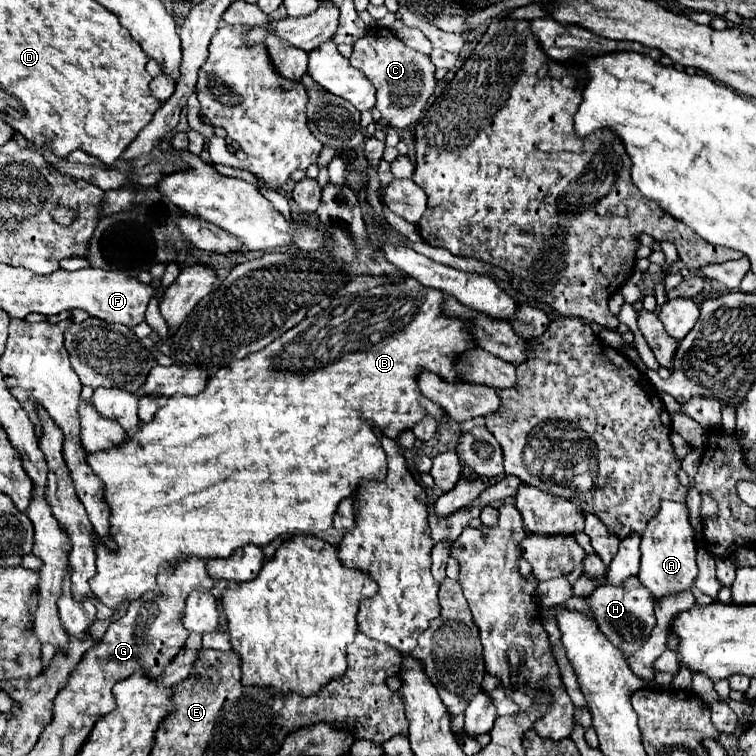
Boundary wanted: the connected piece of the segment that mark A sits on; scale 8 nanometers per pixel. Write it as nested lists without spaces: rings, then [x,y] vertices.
[[[664,500],[660,504],[660,512],[650,520],[648,528],[642,534],[640,552],[642,560],[640,560],[638,578],[640,584],[652,592],[656,604],[660,604],[660,600],[666,596],[676,596],[692,590],[692,586],[696,584],[698,566],[696,566],[696,544],[688,522],[686,504],[670,500]]]

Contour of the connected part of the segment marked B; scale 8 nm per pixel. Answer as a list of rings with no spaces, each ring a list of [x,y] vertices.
[[[408,278],[406,282],[400,284],[384,284],[370,290],[362,290],[358,294],[342,296],[334,300],[326,308],[326,312],[304,318],[298,326],[290,328],[286,334],[276,338],[270,346],[262,348],[260,352],[254,352],[244,360],[234,360],[228,366],[222,366],[214,376],[208,378],[206,390],[202,390],[202,394],[196,396],[176,394],[174,398],[166,398],[160,410],[154,414],[154,418],[150,422],[142,422],[136,430],[132,430],[132,436],[128,436],[122,444],[110,450],[86,454],[86,462],[90,464],[94,474],[102,480],[104,502],[110,508],[110,532],[106,538],[118,546],[116,550],[110,550],[104,544],[104,538],[100,538],[96,532],[90,534],[92,542],[96,544],[96,556],[98,556],[98,572],[94,578],[90,578],[90,588],[94,592],[94,598],[104,602],[112,610],[118,610],[122,604],[138,600],[148,590],[160,594],[156,586],[156,574],[162,564],[178,564],[186,558],[202,558],[202,560],[230,558],[234,550],[246,544],[266,546],[268,542],[272,542],[282,534],[320,534],[326,528],[330,528],[336,506],[344,498],[354,494],[360,480],[382,480],[386,476],[386,454],[380,442],[376,440],[372,426],[378,426],[390,438],[398,438],[400,432],[412,428],[426,412],[438,418],[442,418],[444,414],[444,410],[438,404],[430,402],[420,394],[416,384],[418,370],[426,368],[454,382],[456,378],[460,378],[452,368],[454,358],[466,348],[472,348],[474,344],[470,340],[470,334],[462,330],[460,318],[442,316],[440,302],[442,302],[442,294],[438,290],[418,284],[414,278]]]

